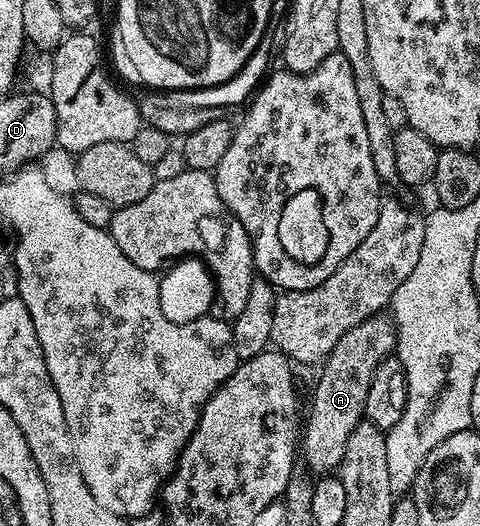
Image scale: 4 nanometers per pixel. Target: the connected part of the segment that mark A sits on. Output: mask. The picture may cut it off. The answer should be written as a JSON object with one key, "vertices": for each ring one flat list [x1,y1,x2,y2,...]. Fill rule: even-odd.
{"vertices":[[374,316,355,324,351,332,344,334,335,344,335,348,329,357,325,359,320,367,321,379,317,382,317,387,313,390,313,403,309,406,309,420,304,421,303,433,299,438,300,453,305,453,305,462,310,466,308,469,314,475,325,476,336,471,341,465,347,452,347,440,351,437,351,432,365,418,365,405,367,404,367,388,371,388,371,380,375,376,377,366,385,358,390,357,397,348,397,328,393,324,392,317]]}

